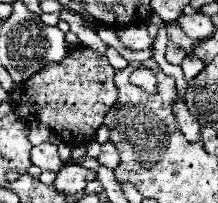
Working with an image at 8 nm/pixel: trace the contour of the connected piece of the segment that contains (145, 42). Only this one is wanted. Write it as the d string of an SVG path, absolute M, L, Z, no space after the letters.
M143 23L131 25L131 27L119 27L115 29L119 41L131 49L131 51L141 51L141 49L151 49L153 39L147 35L147 27Z

